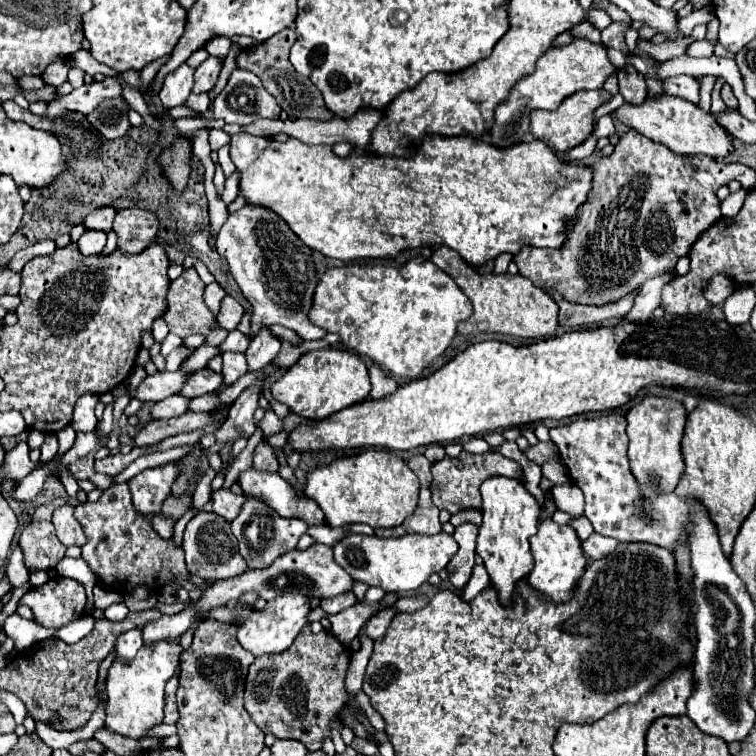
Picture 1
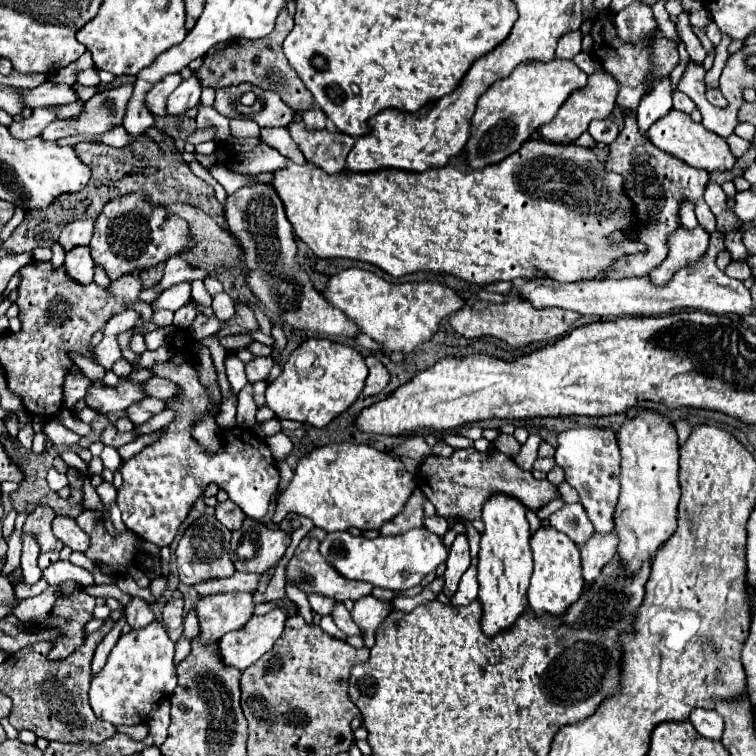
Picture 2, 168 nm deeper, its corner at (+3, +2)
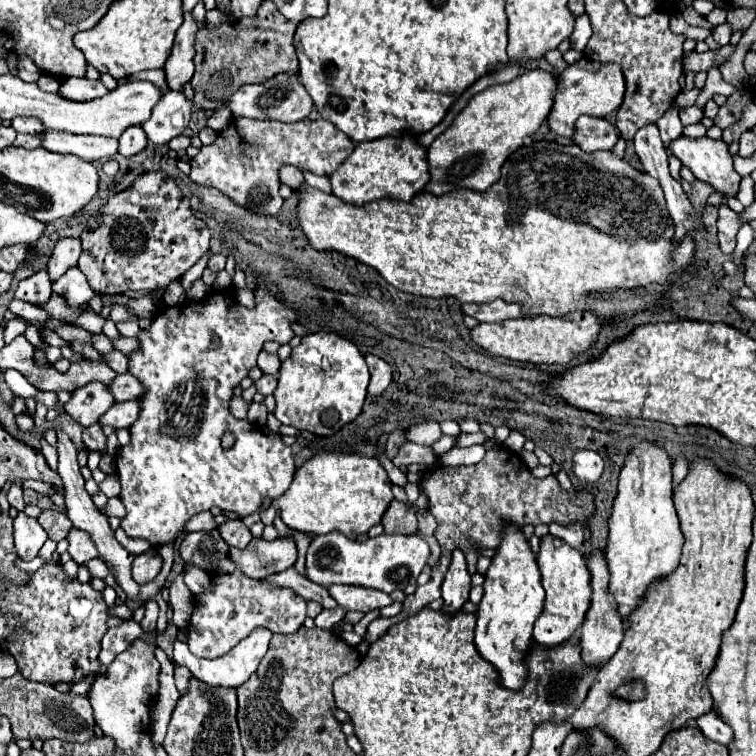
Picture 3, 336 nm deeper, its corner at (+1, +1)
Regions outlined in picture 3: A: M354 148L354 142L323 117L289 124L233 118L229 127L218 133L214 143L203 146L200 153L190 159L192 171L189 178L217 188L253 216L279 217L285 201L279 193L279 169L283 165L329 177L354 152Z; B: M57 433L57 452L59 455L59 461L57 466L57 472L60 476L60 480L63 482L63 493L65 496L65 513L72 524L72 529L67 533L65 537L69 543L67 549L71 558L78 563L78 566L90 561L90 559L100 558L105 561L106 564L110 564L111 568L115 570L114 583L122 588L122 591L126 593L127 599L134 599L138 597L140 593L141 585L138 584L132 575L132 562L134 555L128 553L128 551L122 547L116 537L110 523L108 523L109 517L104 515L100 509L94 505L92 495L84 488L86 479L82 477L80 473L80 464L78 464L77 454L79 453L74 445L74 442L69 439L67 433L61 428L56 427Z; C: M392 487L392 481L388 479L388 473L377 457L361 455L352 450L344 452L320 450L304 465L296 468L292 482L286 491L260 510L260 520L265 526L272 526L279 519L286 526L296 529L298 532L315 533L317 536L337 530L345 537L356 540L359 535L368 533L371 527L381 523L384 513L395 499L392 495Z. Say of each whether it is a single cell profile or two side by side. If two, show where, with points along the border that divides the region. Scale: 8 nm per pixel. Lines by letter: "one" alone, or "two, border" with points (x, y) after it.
A: one
B: two, border (72, 526), (82, 529), (87, 534), (93, 542), (99, 557)
C: one

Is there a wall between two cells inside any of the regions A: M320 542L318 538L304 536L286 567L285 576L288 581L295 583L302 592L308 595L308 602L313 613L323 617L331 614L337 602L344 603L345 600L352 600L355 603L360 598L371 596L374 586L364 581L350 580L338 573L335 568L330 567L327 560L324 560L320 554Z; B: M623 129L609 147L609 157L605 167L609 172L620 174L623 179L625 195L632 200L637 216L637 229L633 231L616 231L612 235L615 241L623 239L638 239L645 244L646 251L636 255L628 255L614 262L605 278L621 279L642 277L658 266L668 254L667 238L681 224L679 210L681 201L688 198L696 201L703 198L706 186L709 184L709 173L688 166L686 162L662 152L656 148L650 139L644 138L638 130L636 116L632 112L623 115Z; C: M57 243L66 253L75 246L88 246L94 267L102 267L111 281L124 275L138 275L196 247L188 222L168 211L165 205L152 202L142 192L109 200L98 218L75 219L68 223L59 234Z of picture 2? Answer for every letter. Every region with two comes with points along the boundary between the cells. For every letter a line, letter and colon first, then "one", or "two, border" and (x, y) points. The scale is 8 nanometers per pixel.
A: two, border (307, 594), (310, 592), (320, 593), (337, 601)
B: one
C: two, border (95, 219), (92, 224), (88, 245)

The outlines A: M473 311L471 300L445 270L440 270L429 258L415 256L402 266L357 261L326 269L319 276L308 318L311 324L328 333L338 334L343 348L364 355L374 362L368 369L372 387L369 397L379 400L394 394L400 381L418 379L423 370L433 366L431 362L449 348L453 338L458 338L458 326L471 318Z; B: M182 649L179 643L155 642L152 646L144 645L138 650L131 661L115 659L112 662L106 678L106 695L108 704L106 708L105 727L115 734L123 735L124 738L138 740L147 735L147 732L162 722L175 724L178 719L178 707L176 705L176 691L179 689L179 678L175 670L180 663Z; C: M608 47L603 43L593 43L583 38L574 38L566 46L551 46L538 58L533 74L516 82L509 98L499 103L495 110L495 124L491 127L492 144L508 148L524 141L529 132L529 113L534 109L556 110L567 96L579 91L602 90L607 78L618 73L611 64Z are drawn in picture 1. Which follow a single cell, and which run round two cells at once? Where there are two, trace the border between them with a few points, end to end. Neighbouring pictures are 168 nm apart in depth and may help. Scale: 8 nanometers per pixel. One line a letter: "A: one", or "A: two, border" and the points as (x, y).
A: two, border (373, 364), (378, 365), (400, 380)
B: two, border (174, 674), (163, 688), (163, 721)
C: one

